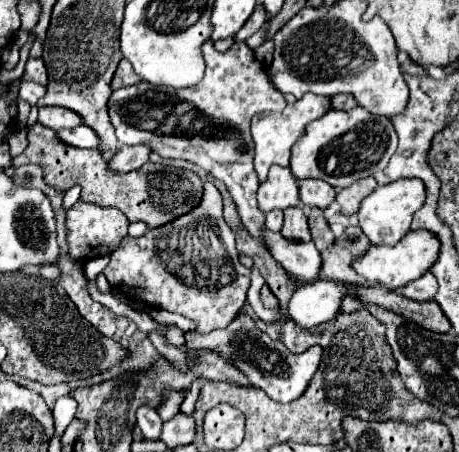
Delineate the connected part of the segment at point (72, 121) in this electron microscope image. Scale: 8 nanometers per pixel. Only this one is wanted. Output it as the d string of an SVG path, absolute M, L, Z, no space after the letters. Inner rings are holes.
M44 106L38 110L38 122L52 128L52 130L64 130L64 128L76 128L82 126L80 116L76 112L62 108L62 106Z

